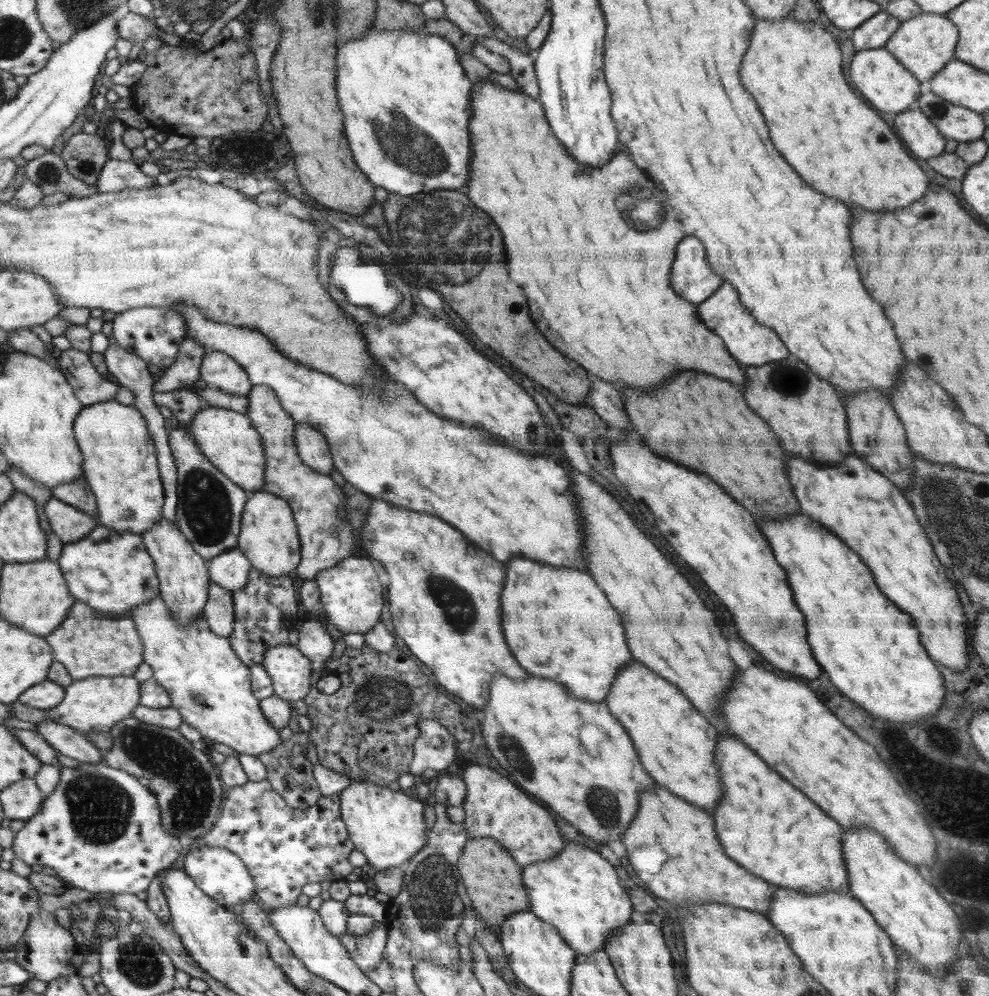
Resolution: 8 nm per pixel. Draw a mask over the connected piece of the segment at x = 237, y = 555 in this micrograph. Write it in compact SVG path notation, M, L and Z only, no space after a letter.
M238 548L228 549L226 553L209 559L208 563L210 580L232 595L245 588L253 568L248 557Z

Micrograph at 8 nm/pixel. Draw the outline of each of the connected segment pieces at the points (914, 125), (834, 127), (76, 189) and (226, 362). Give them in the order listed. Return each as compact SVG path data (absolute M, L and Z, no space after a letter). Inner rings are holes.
M900 112L896 116L896 128L900 138L918 158L934 158L944 152L947 138L938 127L922 112Z
M791 15L783 20L760 20L752 34L748 62L744 62L744 86L764 106L764 118L772 126L772 142L780 146L780 154L796 166L796 172L814 190L840 198L846 206L862 206L864 210L896 210L926 196L928 178L924 170L904 150L886 122L850 90L842 70L842 52L832 34L820 24L812 20L800 22Z
M46 151L42 156L27 161L23 171L25 178L35 182L44 195L61 192L68 193L71 198L84 198L97 192L94 184L74 178L63 158L53 151Z
M207 351L201 364L200 379L208 387L230 394L247 396L252 390L251 379L243 366L224 352Z

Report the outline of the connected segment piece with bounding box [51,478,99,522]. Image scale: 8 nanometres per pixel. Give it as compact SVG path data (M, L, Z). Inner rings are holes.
M84 478L58 485L51 491L57 499L92 515L98 522L97 502L94 493Z

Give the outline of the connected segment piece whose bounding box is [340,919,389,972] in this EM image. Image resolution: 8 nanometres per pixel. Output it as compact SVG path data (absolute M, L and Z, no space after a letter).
M384 919L375 921L373 929L364 936L350 935L347 932L340 940L360 970L374 972L376 965L382 960L388 935L389 926Z

